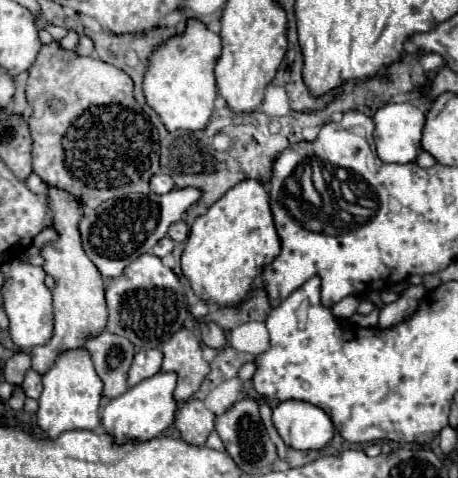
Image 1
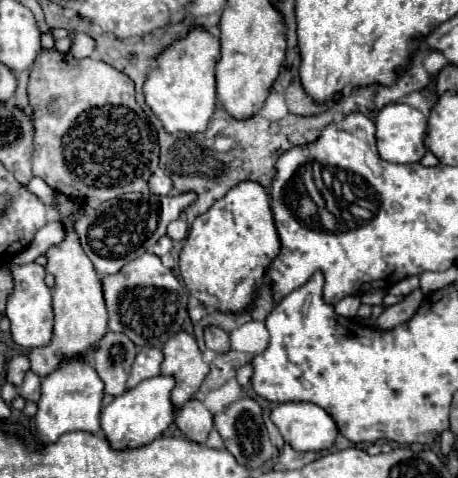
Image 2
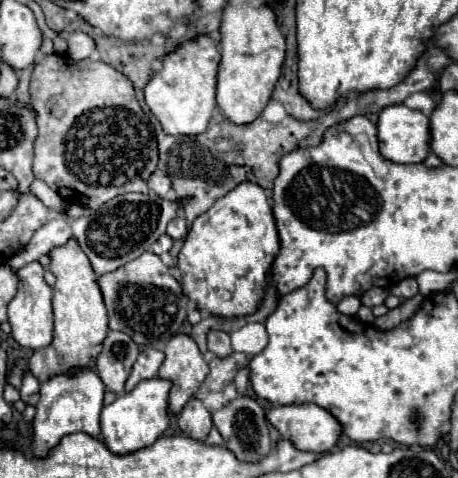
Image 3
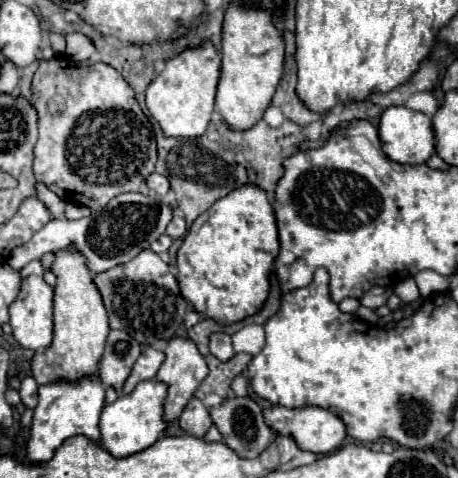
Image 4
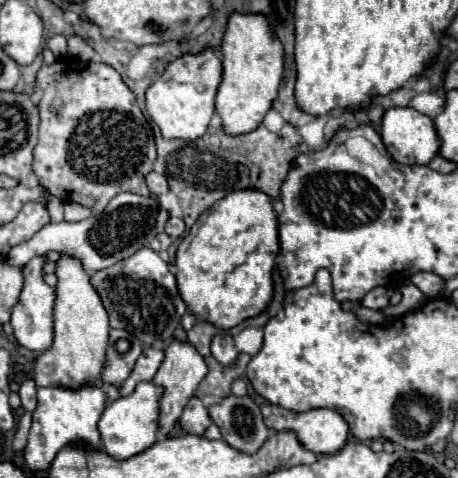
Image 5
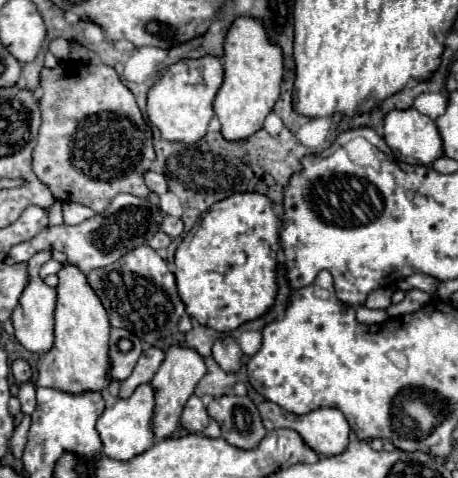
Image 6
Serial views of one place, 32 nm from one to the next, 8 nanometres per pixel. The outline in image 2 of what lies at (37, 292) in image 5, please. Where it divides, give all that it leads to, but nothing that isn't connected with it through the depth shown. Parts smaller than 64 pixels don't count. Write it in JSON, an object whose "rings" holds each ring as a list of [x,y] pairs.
{"rings":[[[32,262],[32,264],[24,264],[24,266],[14,266],[8,264],[12,276],[14,276],[14,294],[10,296],[8,304],[6,304],[6,316],[10,320],[12,326],[12,338],[16,344],[20,344],[22,348],[30,350],[30,348],[40,348],[46,346],[52,340],[52,292],[44,282],[46,270]]]}

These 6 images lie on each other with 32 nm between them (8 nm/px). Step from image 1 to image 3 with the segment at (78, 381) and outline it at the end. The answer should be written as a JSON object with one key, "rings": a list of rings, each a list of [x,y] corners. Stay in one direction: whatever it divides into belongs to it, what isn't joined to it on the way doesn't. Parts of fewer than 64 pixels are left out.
{"rings":[[[74,370],[72,374],[58,374],[48,382],[40,384],[40,400],[36,404],[34,416],[34,436],[32,436],[32,456],[44,458],[50,454],[60,440],[74,432],[84,432],[94,438],[100,434],[100,410],[104,400],[104,384],[94,370]]]}

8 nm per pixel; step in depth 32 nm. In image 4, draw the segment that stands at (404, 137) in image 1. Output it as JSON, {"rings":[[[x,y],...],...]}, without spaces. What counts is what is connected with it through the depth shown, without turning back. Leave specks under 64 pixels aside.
{"rings":[[[392,106],[386,108],[380,116],[380,140],[386,156],[398,164],[426,164],[428,158],[434,154],[436,140],[432,130],[430,116],[410,110],[406,106]]]}

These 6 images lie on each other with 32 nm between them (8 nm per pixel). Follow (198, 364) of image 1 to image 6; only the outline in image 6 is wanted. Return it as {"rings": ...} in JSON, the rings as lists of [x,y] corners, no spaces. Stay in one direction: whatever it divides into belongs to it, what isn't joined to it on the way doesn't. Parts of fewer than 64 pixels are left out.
{"rings":[[[170,346],[168,348],[162,366],[158,368],[156,376],[150,382],[150,386],[154,388],[154,398],[156,398],[154,418],[152,418],[152,432],[154,432],[156,438],[162,440],[162,438],[170,438],[172,436],[172,432],[178,426],[180,414],[184,410],[184,404],[194,394],[194,388],[196,388],[198,380],[204,374],[206,374],[206,364],[204,364],[202,356],[196,350],[184,348],[184,346]]]}

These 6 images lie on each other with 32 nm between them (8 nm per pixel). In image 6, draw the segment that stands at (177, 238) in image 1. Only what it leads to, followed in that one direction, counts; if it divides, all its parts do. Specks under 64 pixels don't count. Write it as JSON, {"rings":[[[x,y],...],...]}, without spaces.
{"rings":[[[164,216],[164,220],[162,220],[162,230],[164,230],[170,238],[180,236],[180,234],[182,234],[182,228],[184,228],[184,224],[182,224],[182,220],[180,220],[180,218]]]}

